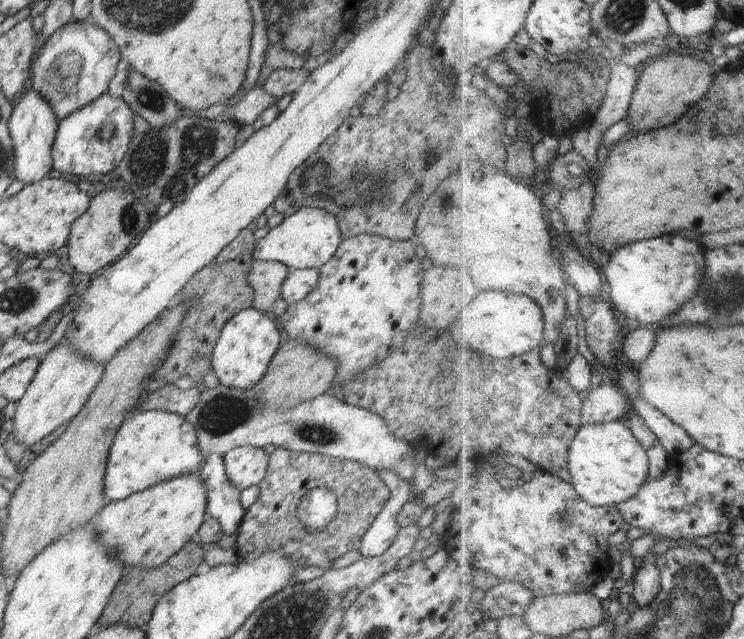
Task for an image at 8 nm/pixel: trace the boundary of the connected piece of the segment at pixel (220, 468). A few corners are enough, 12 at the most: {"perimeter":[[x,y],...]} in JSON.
{"perimeter":[[206,454],[198,478],[206,512],[223,534],[237,534],[245,515],[240,490],[220,454]]}

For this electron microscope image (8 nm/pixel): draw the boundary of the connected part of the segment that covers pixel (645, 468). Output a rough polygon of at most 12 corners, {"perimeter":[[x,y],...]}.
{"perimeter":[[622,421],[582,425],[568,462],[596,507],[634,498],[648,449]]}

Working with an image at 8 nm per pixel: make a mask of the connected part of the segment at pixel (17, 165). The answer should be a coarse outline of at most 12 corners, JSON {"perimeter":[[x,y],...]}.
{"perimeter":[[33,89],[12,108],[14,178],[24,187],[53,169],[59,120]]}

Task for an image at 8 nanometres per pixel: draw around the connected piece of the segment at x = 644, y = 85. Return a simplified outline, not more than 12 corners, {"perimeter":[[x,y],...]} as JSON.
{"perimeter":[[661,54],[641,72],[634,133],[676,124],[712,88],[716,68]]}

